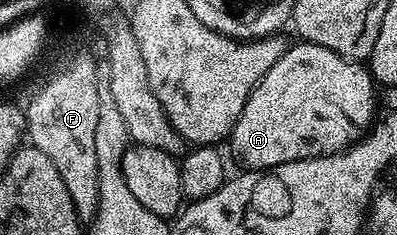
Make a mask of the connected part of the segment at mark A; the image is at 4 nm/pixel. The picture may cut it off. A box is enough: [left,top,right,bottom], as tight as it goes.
[228,41,376,170]

